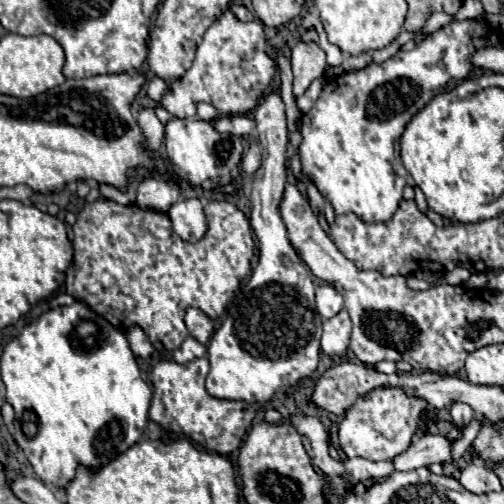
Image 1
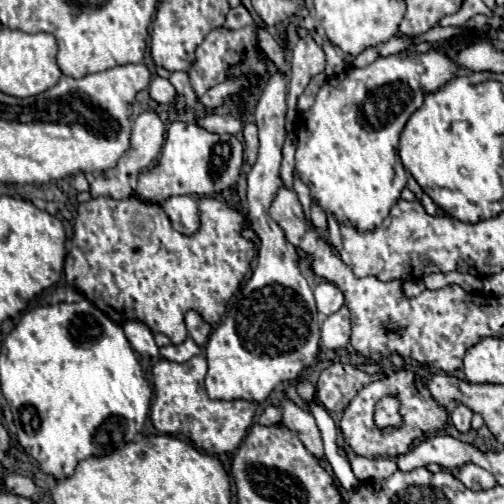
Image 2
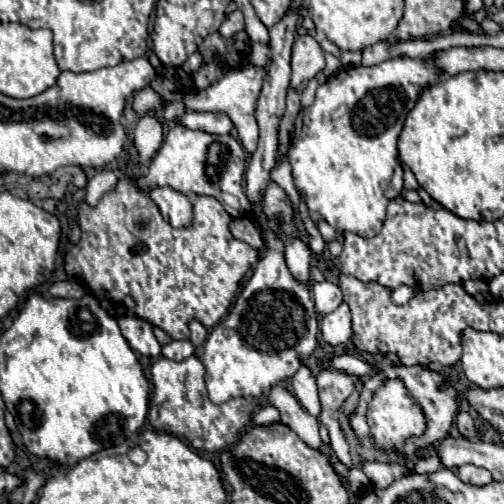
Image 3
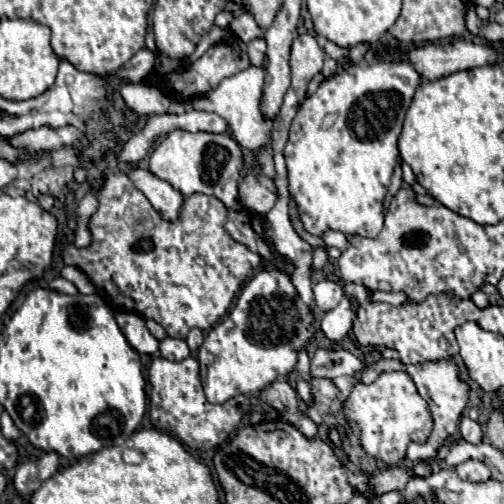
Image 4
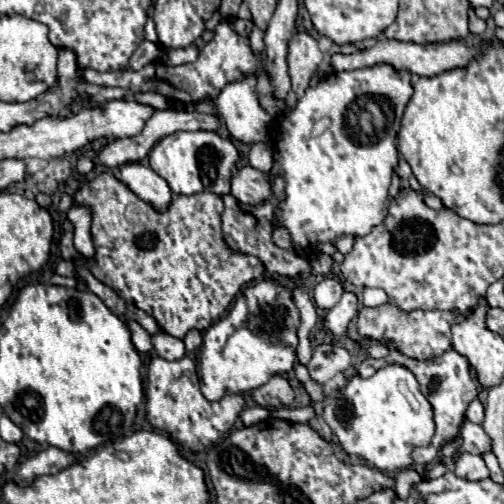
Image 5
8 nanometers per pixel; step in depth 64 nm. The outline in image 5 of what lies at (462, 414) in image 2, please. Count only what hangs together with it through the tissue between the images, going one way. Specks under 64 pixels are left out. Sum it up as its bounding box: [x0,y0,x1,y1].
[454,420,490,460]

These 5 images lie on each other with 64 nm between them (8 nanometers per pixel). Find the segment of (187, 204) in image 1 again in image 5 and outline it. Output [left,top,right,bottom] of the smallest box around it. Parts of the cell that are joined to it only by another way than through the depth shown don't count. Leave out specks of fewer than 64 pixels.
[120,164,174,212]

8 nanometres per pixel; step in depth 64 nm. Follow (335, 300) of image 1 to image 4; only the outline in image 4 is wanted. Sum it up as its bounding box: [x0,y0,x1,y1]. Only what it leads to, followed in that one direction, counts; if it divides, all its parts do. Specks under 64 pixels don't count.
[314,280,344,312]

